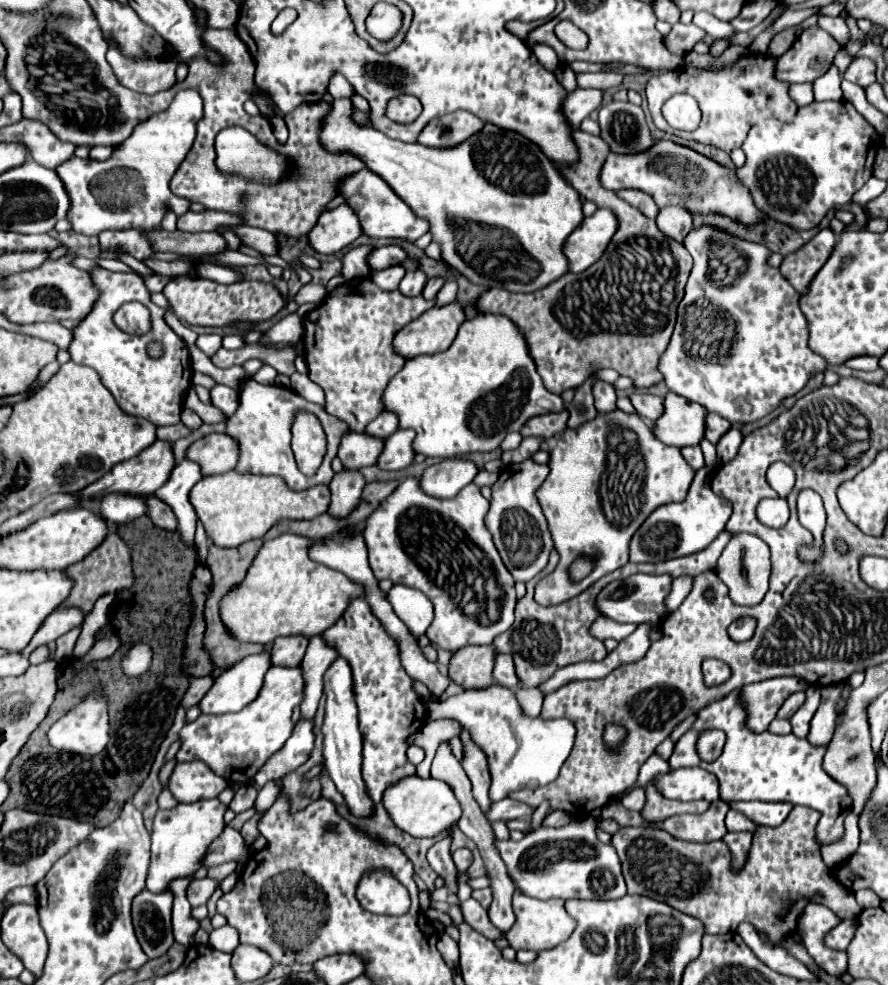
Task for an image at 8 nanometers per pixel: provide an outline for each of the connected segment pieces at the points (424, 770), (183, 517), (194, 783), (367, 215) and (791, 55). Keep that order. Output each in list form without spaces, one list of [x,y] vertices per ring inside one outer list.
[[[441,718],[438,720],[428,720],[424,727],[421,727],[416,733],[408,738],[408,745],[418,745],[424,747],[425,759],[416,768],[416,774],[422,778],[430,776],[430,768],[436,753],[436,747],[440,741],[446,741],[462,731],[460,723],[451,718]]]
[[[186,459],[176,465],[176,469],[172,471],[172,477],[166,481],[166,485],[162,485],[160,491],[156,491],[156,497],[160,497],[162,501],[168,501],[168,505],[172,505],[172,511],[176,513],[176,517],[180,521],[178,531],[182,533],[182,537],[188,545],[194,543],[194,529],[196,529],[196,511],[190,503],[190,491],[202,477],[204,475],[200,471],[200,465]]]
[[[202,761],[176,763],[168,779],[168,789],[182,803],[218,797],[218,793],[226,787],[228,782],[212,773],[212,769],[208,769],[208,765]]]
[[[362,169],[362,173],[356,173],[356,177],[350,177],[344,181],[344,193],[342,197],[346,199],[348,205],[356,211],[362,223],[362,231],[370,237],[398,237],[398,239],[410,239],[416,241],[424,233],[428,233],[430,223],[422,217],[416,217],[412,209],[390,189],[388,183],[384,183],[376,173]]]
[[[818,25],[802,31],[794,45],[778,57],[776,75],[788,83],[810,83],[824,75],[842,45]]]

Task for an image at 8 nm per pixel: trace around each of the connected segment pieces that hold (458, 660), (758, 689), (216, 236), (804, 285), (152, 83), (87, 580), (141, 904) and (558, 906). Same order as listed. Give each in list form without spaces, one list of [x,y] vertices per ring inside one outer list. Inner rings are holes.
[[[474,647],[460,649],[450,661],[450,679],[464,689],[486,689],[494,685],[494,647]]]
[[[778,677],[746,685],[742,697],[748,705],[748,727],[756,733],[766,731],[782,703],[798,691],[806,691],[808,683],[800,677]]]
[[[156,229],[146,231],[146,237],[155,252],[171,252],[178,255],[216,255],[228,249],[226,239],[220,233],[180,233]]]
[[[822,229],[804,247],[784,257],[780,271],[790,281],[790,285],[798,289],[800,295],[808,293],[808,285],[812,283],[814,275],[822,269],[824,261],[830,257],[834,241],[836,241],[834,233],[830,229]]]
[[[110,45],[106,53],[106,61],[110,63],[116,79],[144,95],[154,95],[170,89],[176,83],[176,61],[128,61],[114,45]]]
[[[112,533],[98,549],[94,549],[88,557],[78,561],[76,565],[70,565],[66,569],[66,573],[72,577],[74,587],[72,587],[72,593],[70,593],[68,601],[62,607],[66,607],[66,605],[82,607],[84,613],[92,611],[92,607],[98,601],[98,597],[102,597],[106,593],[116,593],[120,589],[128,589],[134,583],[130,549],[128,549],[128,545],[122,541],[122,537],[118,533]]]
[[[148,889],[136,895],[132,903],[136,937],[150,959],[164,955],[174,943],[170,909],[172,909],[172,893],[154,895],[154,893],[148,893]]]
[[[516,889],[514,897],[512,897],[512,907],[516,913],[516,923],[506,933],[506,939],[508,939],[510,947],[514,947],[516,951],[520,951],[520,949],[532,949],[532,951],[552,949],[552,947],[564,943],[576,929],[576,921],[566,913],[562,899],[540,901],[540,899],[528,897],[520,889]]]

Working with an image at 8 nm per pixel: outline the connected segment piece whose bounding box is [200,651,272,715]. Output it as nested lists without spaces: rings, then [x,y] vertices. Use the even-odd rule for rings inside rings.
[[[264,651],[258,655],[248,655],[226,669],[220,677],[216,677],[216,683],[200,701],[202,713],[218,715],[244,709],[258,697],[264,685],[264,675],[270,667],[270,651]]]

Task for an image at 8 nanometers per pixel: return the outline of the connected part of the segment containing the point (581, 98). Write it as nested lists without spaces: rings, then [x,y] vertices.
[[[576,89],[566,95],[562,101],[562,113],[572,129],[578,129],[580,123],[600,105],[602,91],[598,89]]]

